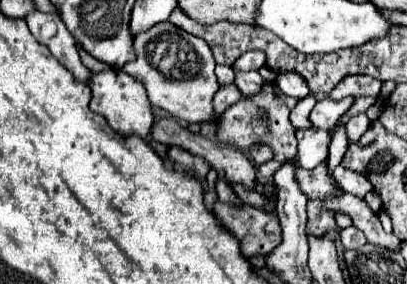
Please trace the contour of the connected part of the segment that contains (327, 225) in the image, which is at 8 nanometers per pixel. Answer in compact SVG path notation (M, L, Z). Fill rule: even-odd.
M309 202L307 214L309 214L309 222L307 222L307 234L309 236L325 236L327 232L337 230L333 214L327 212L321 202Z

